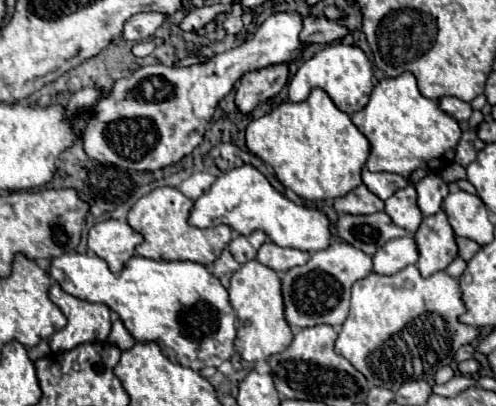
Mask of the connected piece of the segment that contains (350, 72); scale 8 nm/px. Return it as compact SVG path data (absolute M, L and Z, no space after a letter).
M333 43L333 45L325 47L321 53L317 53L313 59L305 61L297 69L297 73L289 81L289 101L293 101L293 103L305 101L309 97L311 89L315 89L315 87L323 89L343 113L353 115L359 109L363 109L369 101L369 95L373 91L373 67L371 67L367 55L359 47Z

